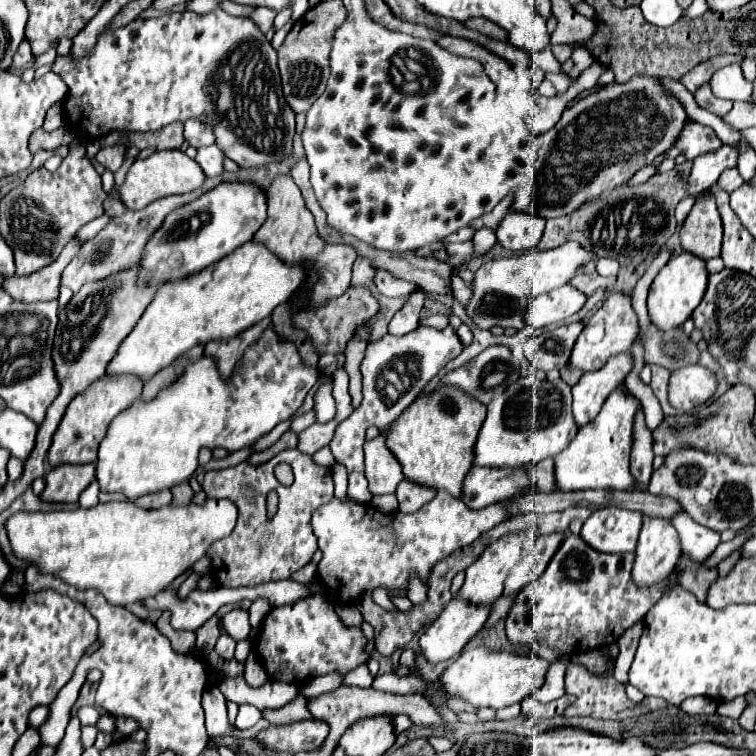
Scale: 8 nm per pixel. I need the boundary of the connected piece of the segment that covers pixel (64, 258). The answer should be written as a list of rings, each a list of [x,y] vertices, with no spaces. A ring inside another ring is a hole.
[[[73,237],[67,247],[61,251],[61,255],[55,259],[55,263],[43,267],[43,271],[35,271],[35,275],[23,275],[23,277],[7,277],[3,279],[3,289],[15,299],[23,303],[35,303],[35,301],[49,301],[57,299],[59,295],[59,281],[61,273],[67,267],[67,263],[77,255],[83,241]]]

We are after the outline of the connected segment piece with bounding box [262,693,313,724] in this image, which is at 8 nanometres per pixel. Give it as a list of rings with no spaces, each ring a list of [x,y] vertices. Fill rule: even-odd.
[[[299,693],[290,704],[277,710],[266,709],[262,715],[270,724],[285,724],[301,719],[313,719],[306,706],[306,698]]]

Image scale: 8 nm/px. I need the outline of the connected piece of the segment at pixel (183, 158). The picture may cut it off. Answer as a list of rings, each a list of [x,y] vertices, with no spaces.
[[[179,149],[155,151],[147,159],[135,159],[135,163],[131,165],[127,179],[119,191],[121,191],[121,201],[125,203],[127,209],[143,209],[149,203],[153,203],[155,199],[189,193],[189,191],[197,189],[199,185],[203,185],[205,179],[207,177],[203,175],[203,169],[199,167],[199,163],[195,163],[195,159],[187,157],[183,151],[179,151]]]

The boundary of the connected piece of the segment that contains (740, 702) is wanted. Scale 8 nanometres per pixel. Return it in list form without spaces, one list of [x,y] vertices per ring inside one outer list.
[[[735,697],[733,701],[723,701],[723,703],[719,703],[719,707],[717,707],[717,713],[719,715],[727,715],[727,717],[733,717],[733,719],[739,719],[739,715],[741,715],[741,711],[745,709],[745,699],[743,697]]]

